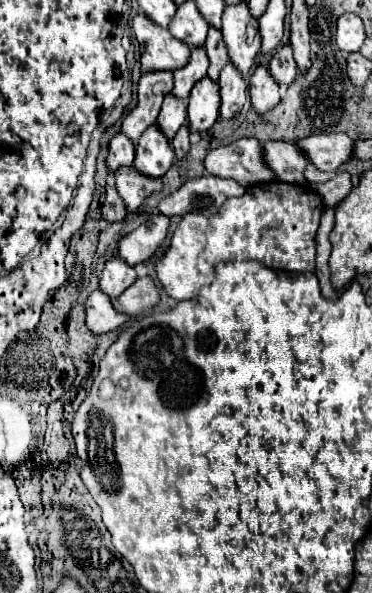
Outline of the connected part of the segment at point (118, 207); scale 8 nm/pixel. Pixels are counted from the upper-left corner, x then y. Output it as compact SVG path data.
M112 182L106 186L106 200L102 204L102 218L106 222L122 222L126 218L126 206L120 200L120 196L116 194L116 188Z

